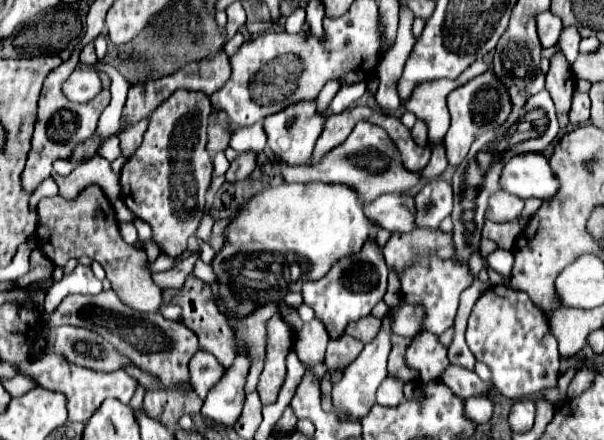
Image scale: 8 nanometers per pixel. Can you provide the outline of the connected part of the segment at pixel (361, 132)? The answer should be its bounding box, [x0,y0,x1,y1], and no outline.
[280,122,420,204]

